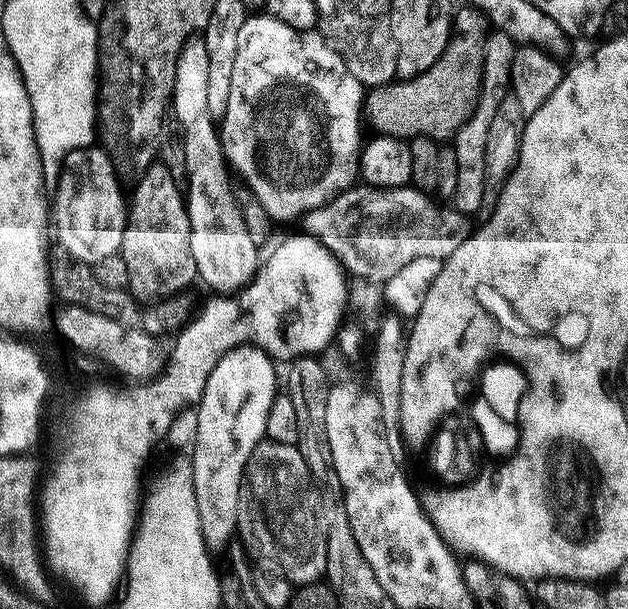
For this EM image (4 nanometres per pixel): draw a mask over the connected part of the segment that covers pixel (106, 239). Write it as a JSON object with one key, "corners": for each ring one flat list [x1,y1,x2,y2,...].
{"corners":[[82,147,81,150,74,150,65,161,64,167,59,170,56,186,70,186,76,198,74,224,78,234,82,234,82,254,79,260,94,266,106,257,117,255,123,242,128,208,125,197,122,198,121,183,103,147]]}

